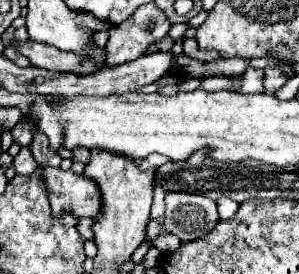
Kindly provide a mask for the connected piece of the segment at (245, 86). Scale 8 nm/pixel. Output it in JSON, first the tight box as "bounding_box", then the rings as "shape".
{"bounding_box":[240,68,264,94],"shape":[[[248,68],[240,76],[240,92],[244,92],[244,94],[262,92],[264,90],[262,82],[264,82],[264,70],[260,70],[260,68]]]}

